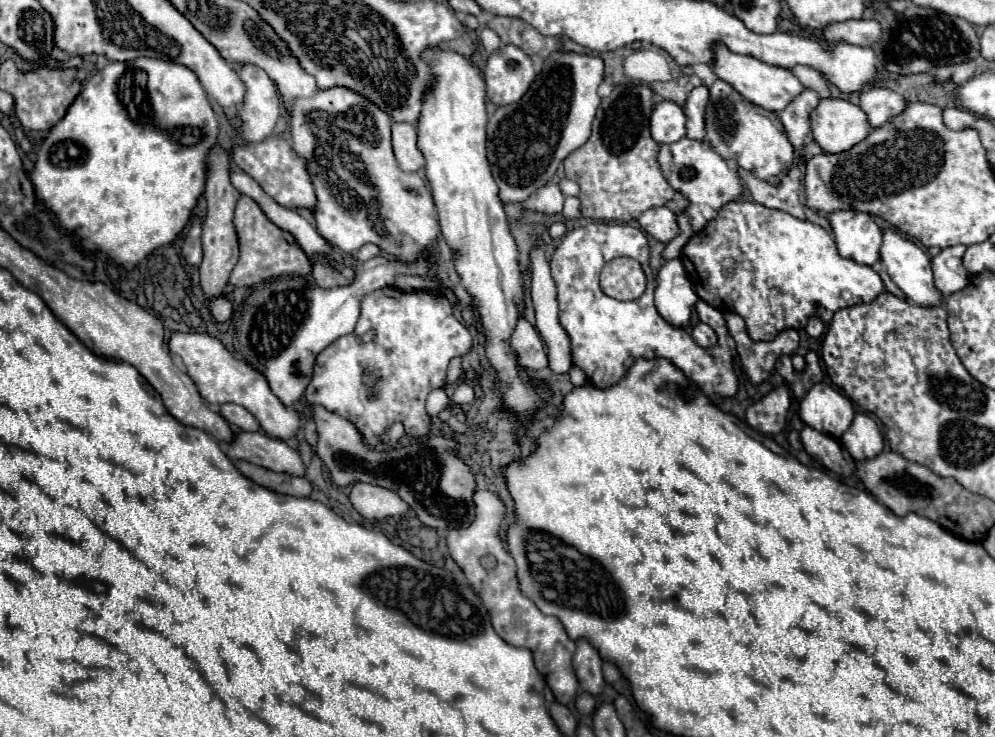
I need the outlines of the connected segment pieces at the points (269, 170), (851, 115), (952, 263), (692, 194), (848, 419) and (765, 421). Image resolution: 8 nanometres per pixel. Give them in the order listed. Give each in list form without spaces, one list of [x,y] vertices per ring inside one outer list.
[[[268,136],[262,142],[254,144],[234,144],[232,160],[240,170],[252,176],[266,194],[270,194],[284,208],[304,208],[310,214],[316,210],[316,194],[312,186],[310,172],[306,168],[306,160],[298,156],[292,144],[282,136]]]
[[[824,98],[810,116],[814,140],[826,154],[840,154],[862,142],[872,126],[864,110],[848,100]]]
[[[964,244],[944,248],[938,256],[932,258],[934,286],[942,296],[950,296],[964,286],[968,286],[968,272],[962,266],[962,256],[966,252]]]
[[[684,136],[680,142],[664,144],[660,148],[658,160],[662,164],[662,172],[668,184],[688,200],[688,206],[684,212],[690,218],[690,228],[694,234],[700,232],[710,220],[714,220],[722,206],[740,198],[744,192],[738,172],[732,170],[728,162],[706,142],[696,142]]]
[[[818,382],[810,388],[800,404],[800,418],[810,428],[840,438],[852,424],[852,402],[830,384]]]
[[[788,384],[776,386],[772,392],[768,392],[762,400],[758,400],[746,410],[746,424],[764,436],[778,434],[786,424],[788,408],[790,386]]]

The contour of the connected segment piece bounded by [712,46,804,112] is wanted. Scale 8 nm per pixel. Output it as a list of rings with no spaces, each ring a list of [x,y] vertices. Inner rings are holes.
[[[716,46],[714,50],[716,62],[712,64],[716,76],[724,82],[728,82],[736,92],[740,92],[748,102],[770,110],[770,112],[782,112],[798,94],[804,92],[804,86],[790,70],[780,70],[776,66],[764,66],[764,62],[756,62],[756,58],[732,54],[730,50],[724,50],[724,46]]]

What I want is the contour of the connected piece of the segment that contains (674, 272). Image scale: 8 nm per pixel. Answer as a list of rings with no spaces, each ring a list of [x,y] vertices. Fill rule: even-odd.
[[[666,260],[658,268],[654,290],[654,304],[660,316],[674,326],[686,326],[690,322],[690,312],[696,302],[698,294],[694,292],[686,276],[682,260]]]

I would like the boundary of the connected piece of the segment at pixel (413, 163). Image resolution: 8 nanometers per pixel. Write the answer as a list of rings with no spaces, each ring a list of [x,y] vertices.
[[[396,124],[392,126],[392,146],[396,160],[404,172],[416,172],[424,166],[424,156],[416,146],[416,126],[412,124]]]

